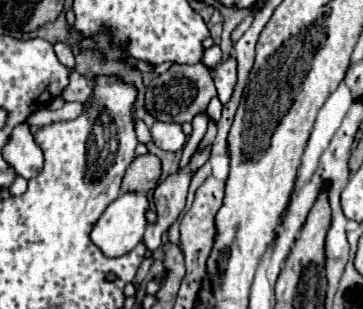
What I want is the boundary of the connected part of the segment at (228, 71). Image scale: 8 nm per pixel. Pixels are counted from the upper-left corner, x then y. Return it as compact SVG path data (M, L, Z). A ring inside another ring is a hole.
M230 56L228 60L220 62L220 66L214 72L214 84L218 90L218 98L222 104L226 104L234 92L236 84L236 58Z

